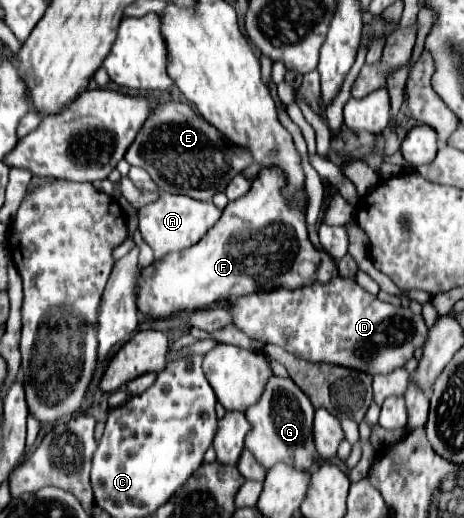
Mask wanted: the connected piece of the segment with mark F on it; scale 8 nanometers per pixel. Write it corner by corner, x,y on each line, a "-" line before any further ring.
263,168
253,180
251,190
243,198
229,202
219,222
195,246
179,252
175,262
167,254
167,258
147,266
139,278
139,312
165,318
171,312
205,308
229,296
333,278
337,268
331,264
329,254
319,252
307,236
307,192
301,190
293,200
287,200
283,194
285,186
287,176
283,170

